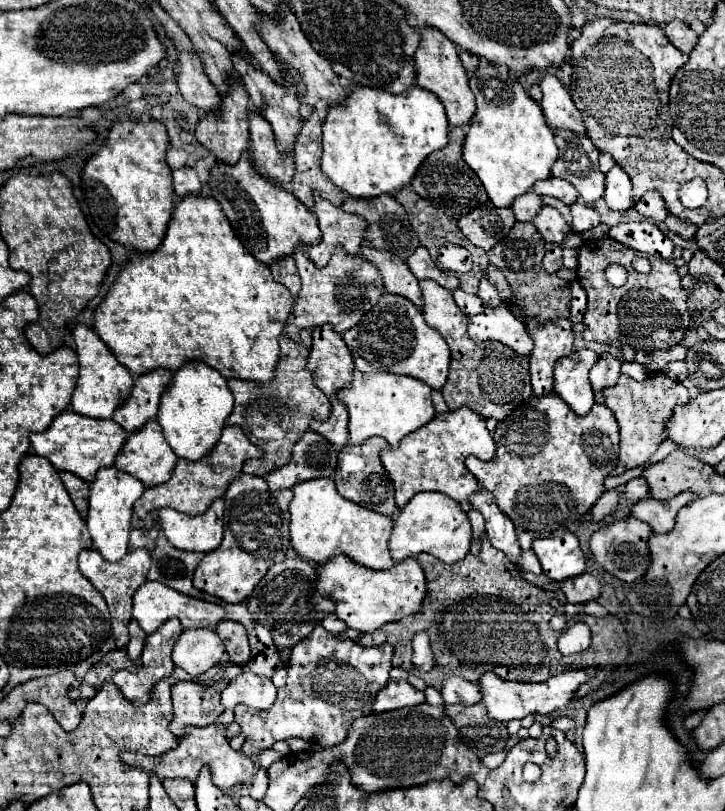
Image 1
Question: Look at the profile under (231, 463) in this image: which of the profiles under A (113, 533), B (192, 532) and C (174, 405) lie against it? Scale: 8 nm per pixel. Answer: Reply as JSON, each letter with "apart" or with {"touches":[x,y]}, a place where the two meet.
{"A":{"touches":[137,500]},"B":{"touches":[187,513]},"C":{"touches":[206,455]}}

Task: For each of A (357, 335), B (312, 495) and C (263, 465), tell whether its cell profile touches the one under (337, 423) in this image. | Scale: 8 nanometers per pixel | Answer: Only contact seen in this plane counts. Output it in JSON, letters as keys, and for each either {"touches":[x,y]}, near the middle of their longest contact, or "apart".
{"A":"apart","B":"apart","C":{"touches":[324,419]}}

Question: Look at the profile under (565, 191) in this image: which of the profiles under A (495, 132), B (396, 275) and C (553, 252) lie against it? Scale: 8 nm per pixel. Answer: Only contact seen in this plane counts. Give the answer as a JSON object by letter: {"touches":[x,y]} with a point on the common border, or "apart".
{"A":{"touches":[539,180]},"B":"apart","C":"apart"}

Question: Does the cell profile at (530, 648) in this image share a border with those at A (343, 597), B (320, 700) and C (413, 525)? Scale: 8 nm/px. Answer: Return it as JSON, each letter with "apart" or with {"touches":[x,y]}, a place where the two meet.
{"A":{"touches":[422,603]},"B":{"touches":[380,645]},"C":{"touches":[435,557]}}

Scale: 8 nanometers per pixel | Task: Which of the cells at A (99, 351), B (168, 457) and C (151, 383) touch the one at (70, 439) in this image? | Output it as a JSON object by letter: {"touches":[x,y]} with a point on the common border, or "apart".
{"A":{"touches":[89,417]},"B":{"touches":[122,449]},"C":{"touches":[120,425]}}

